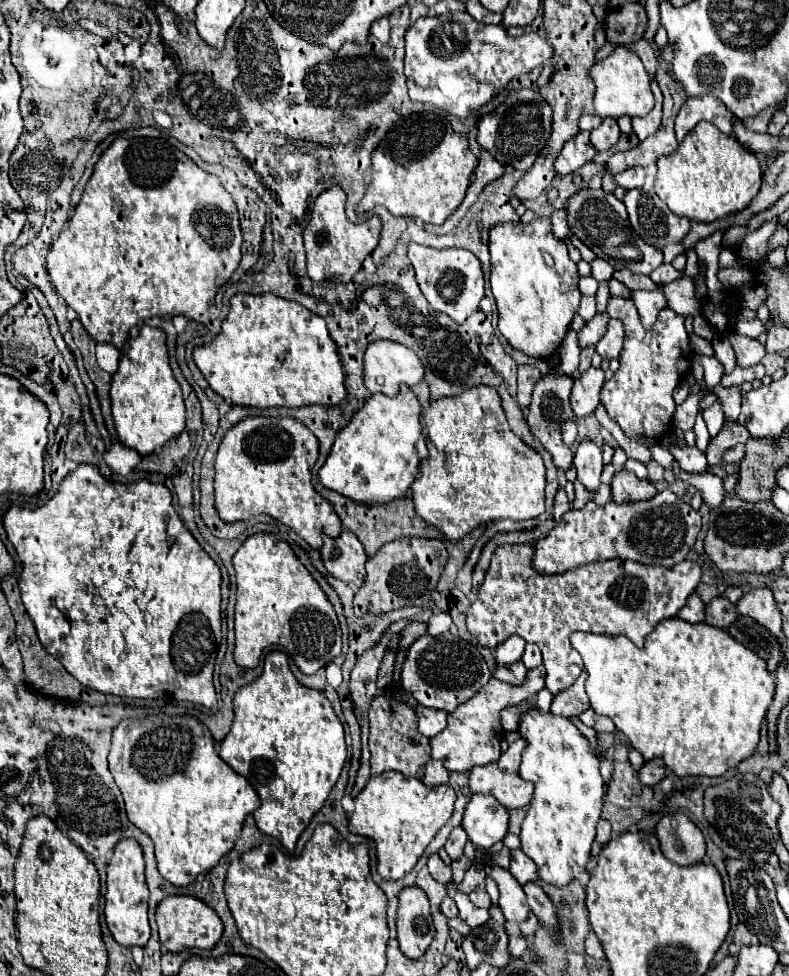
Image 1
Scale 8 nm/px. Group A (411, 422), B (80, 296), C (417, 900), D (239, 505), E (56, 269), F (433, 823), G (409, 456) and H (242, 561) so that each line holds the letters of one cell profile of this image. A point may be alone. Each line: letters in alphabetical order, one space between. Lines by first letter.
A G
B E
C
D
F
H

